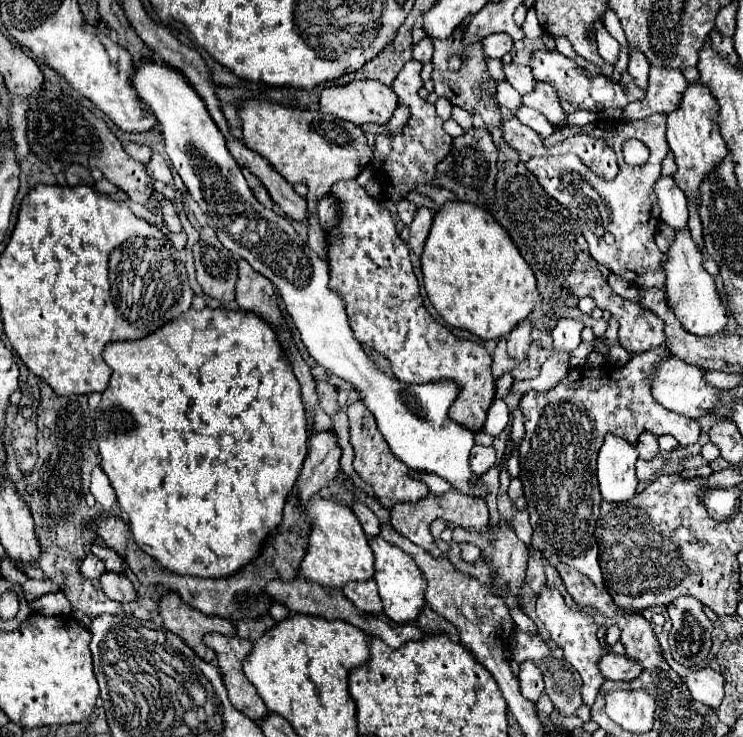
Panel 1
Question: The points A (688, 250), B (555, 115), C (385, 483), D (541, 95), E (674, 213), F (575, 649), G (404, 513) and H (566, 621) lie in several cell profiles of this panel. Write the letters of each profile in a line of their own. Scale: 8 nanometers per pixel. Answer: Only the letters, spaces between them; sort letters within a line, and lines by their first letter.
A
B D
C
E
F H
G

